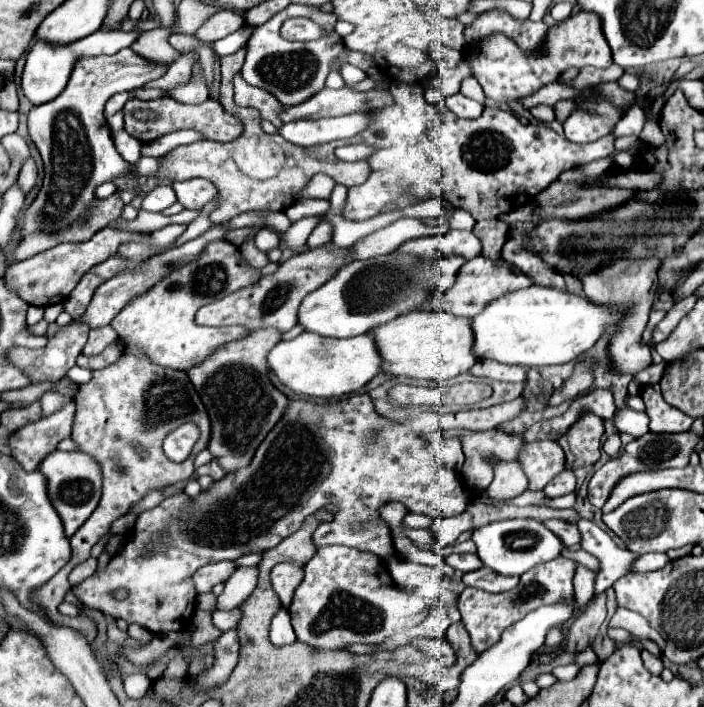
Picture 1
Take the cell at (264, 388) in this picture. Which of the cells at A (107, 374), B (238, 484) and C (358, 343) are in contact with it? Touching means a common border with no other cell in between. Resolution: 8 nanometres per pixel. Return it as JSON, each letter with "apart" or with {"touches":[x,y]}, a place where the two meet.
{"A":{"touches":[203,404]},"B":{"touches":[262,441]},"C":{"touches":[267,355]}}

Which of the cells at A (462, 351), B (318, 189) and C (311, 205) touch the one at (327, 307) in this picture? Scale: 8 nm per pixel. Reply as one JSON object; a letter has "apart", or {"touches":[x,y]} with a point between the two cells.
{"A":{"touches":[391,319]},"B":"apart","C":"apart"}

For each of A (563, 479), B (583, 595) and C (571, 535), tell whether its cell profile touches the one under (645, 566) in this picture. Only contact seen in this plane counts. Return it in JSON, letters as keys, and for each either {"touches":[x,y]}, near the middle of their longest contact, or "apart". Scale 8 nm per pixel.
{"A":"apart","B":"apart","C":"apart"}

